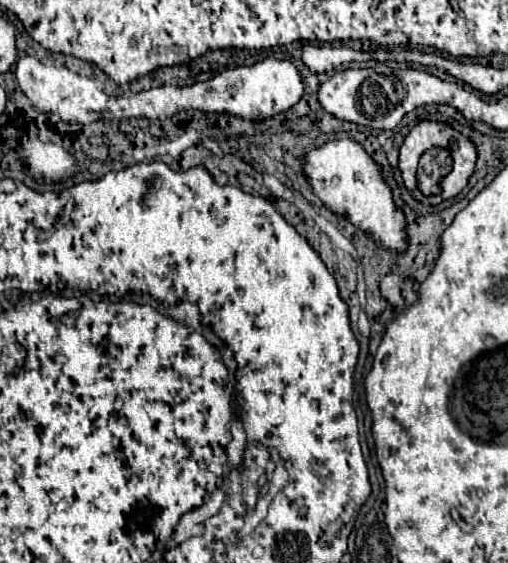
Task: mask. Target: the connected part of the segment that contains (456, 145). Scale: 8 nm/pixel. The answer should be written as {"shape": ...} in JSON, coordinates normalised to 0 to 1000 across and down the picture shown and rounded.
{"shape":[[[848,213],[825,217],[825,220],[801,238],[801,245],[797,245],[797,252],[793,252],[789,266],[785,266],[785,302],[789,302],[789,313],[793,313],[797,330],[805,334],[805,341],[809,341],[817,352],[829,348],[829,341],[825,341],[825,334],[821,334],[821,284],[825,284],[829,274],[833,274],[837,266],[844,266],[848,259],[868,259],[868,263],[876,263],[876,266],[888,270],[892,302],[888,302],[888,306],[880,309],[880,316],[872,316],[872,323],[868,323],[868,334],[872,334],[868,348],[872,348],[872,355],[892,352],[892,348],[900,348],[900,345],[919,330],[919,323],[923,323],[923,316],[927,316],[927,309],[931,309],[931,302],[935,302],[939,263],[935,263],[935,256],[931,256],[919,242],[911,242],[907,234],[900,234],[900,231],[888,227],[884,220],[848,217]]]}

